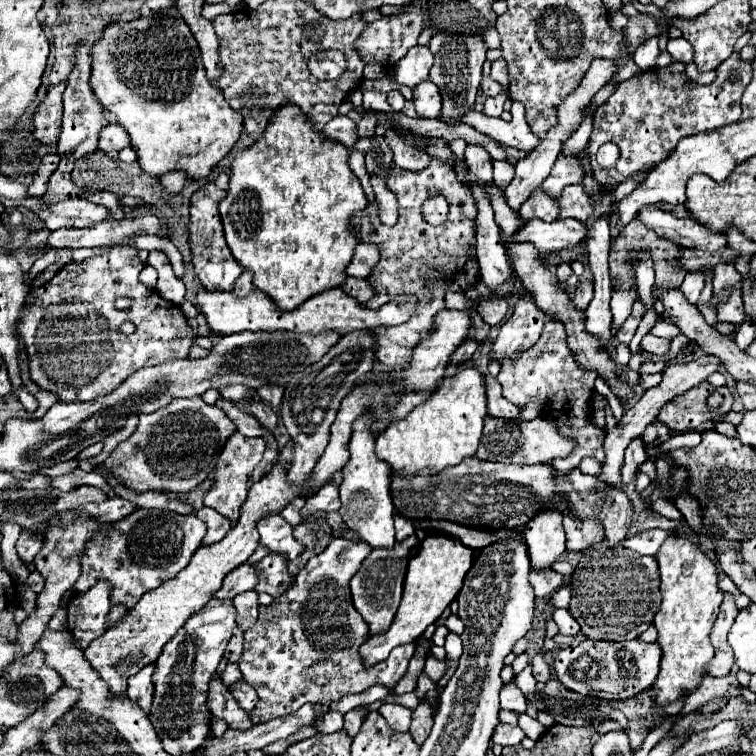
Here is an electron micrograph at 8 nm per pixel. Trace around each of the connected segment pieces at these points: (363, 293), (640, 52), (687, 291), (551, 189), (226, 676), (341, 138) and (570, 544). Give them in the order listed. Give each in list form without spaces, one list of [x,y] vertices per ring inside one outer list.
[[[346,278],[346,284],[342,288],[360,302],[368,302],[374,296],[374,288],[370,288],[370,282],[364,278]]]
[[[652,36],[650,40],[638,44],[638,48],[634,50],[634,62],[642,68],[642,70],[650,70],[656,66],[656,56],[660,54],[658,50],[658,36]]]
[[[688,272],[682,286],[680,286],[680,290],[684,292],[684,296],[690,304],[698,302],[698,296],[700,296],[702,288],[704,288],[704,274],[702,272]]]
[[[560,154],[558,160],[552,166],[550,176],[542,182],[544,192],[548,192],[550,196],[558,198],[562,194],[562,190],[570,184],[578,184],[582,180],[582,164],[578,160],[578,156],[564,156]]]
[[[228,664],[220,678],[222,678],[222,682],[230,688],[232,684],[236,684],[236,682],[240,682],[240,680],[242,680],[242,672],[240,672],[240,668],[238,668],[236,664]]]
[[[336,116],[332,118],[324,128],[322,134],[326,134],[326,138],[340,142],[346,148],[352,148],[354,142],[358,140],[356,136],[356,122],[350,120],[348,116]]]
[[[568,514],[564,516],[564,530],[566,530],[566,550],[580,554],[590,546],[602,544],[604,532],[598,520],[574,520]]]

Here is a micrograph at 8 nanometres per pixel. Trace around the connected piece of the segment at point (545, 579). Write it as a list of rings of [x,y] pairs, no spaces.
[[[532,570],[530,572],[530,584],[534,588],[534,594],[544,598],[552,596],[564,582],[564,576],[554,570]]]

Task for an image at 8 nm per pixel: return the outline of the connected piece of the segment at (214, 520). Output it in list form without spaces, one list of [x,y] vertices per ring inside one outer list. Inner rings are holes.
[[[204,506],[204,508],[200,508],[200,510],[196,512],[196,516],[198,516],[200,520],[204,520],[206,526],[208,526],[208,532],[206,532],[202,544],[214,544],[214,542],[222,540],[222,536],[226,536],[226,532],[232,528],[230,520],[226,520],[222,514],[214,512],[214,508],[206,508],[206,506]]]

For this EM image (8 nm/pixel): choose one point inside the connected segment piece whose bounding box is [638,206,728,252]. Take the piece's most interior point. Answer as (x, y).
(689, 233)

